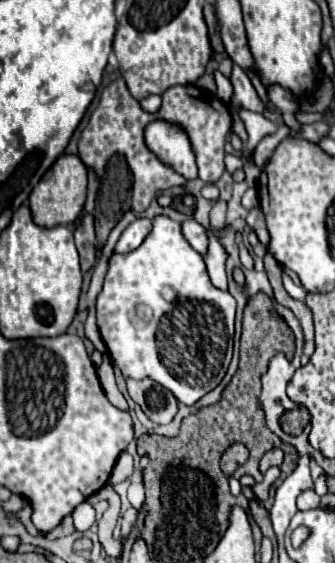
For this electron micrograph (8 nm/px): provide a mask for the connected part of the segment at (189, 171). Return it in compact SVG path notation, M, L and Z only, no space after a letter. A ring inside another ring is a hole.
M153 120L145 128L145 146L167 166L177 170L183 178L197 178L195 154L185 130L165 120Z

